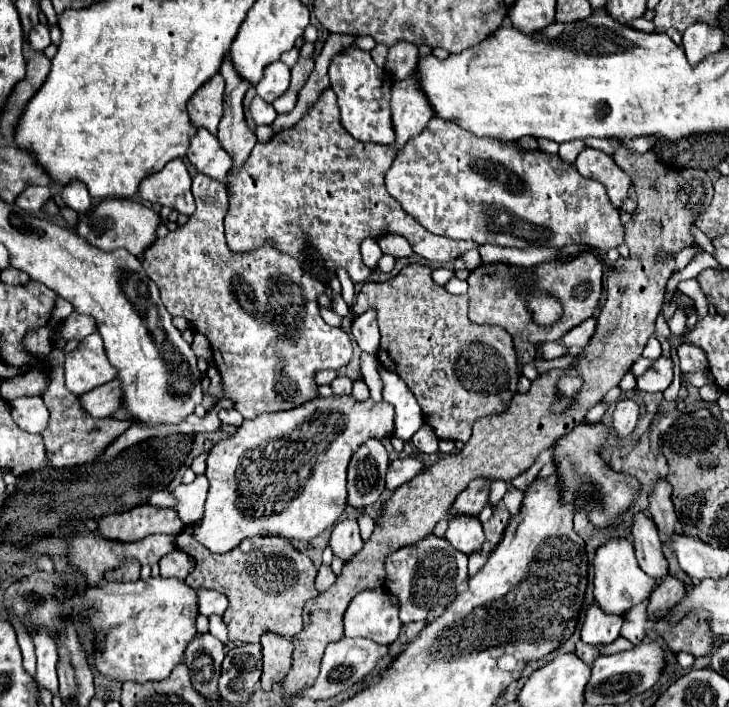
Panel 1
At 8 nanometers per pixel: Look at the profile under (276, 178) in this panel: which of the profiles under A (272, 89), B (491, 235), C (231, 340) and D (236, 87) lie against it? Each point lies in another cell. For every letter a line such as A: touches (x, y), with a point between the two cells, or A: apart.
A: apart
B: touches (415, 217)
C: touches (259, 245)
D: touches (246, 158)

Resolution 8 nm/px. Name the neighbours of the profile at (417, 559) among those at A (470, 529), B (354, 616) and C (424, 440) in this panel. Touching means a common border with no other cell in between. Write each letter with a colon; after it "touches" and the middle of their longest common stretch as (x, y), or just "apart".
A: touches (455, 548)
B: touches (398, 602)
C: apart

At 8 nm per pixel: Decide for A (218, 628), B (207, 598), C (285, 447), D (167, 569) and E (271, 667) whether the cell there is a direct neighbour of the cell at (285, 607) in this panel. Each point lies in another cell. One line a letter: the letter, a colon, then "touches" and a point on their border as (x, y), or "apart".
A: touches (226, 627)
B: touches (219, 592)
C: touches (234, 546)
D: touches (190, 557)
E: touches (274, 632)

